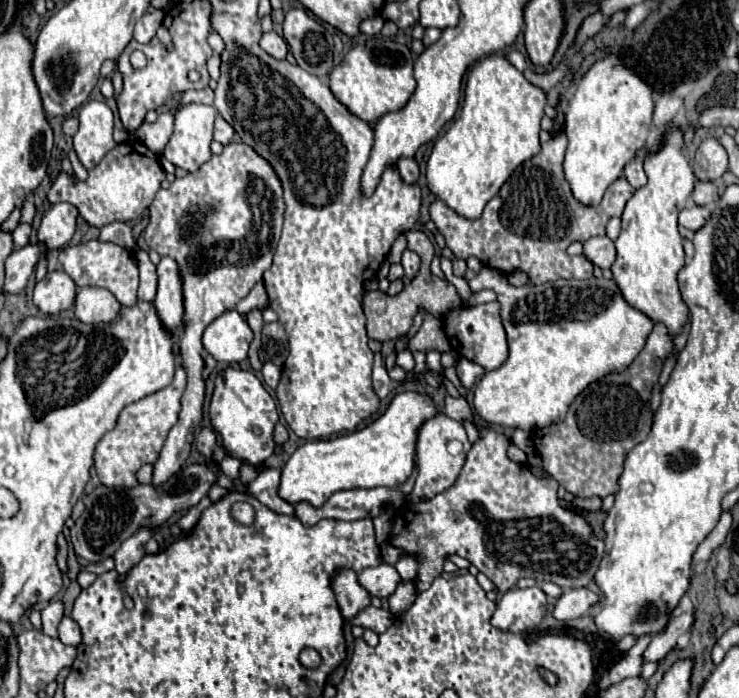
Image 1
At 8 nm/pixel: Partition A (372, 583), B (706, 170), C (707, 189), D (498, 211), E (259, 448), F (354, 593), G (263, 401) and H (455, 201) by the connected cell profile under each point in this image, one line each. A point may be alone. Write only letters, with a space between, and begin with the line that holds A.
A
B
C
D
E G
F
H

